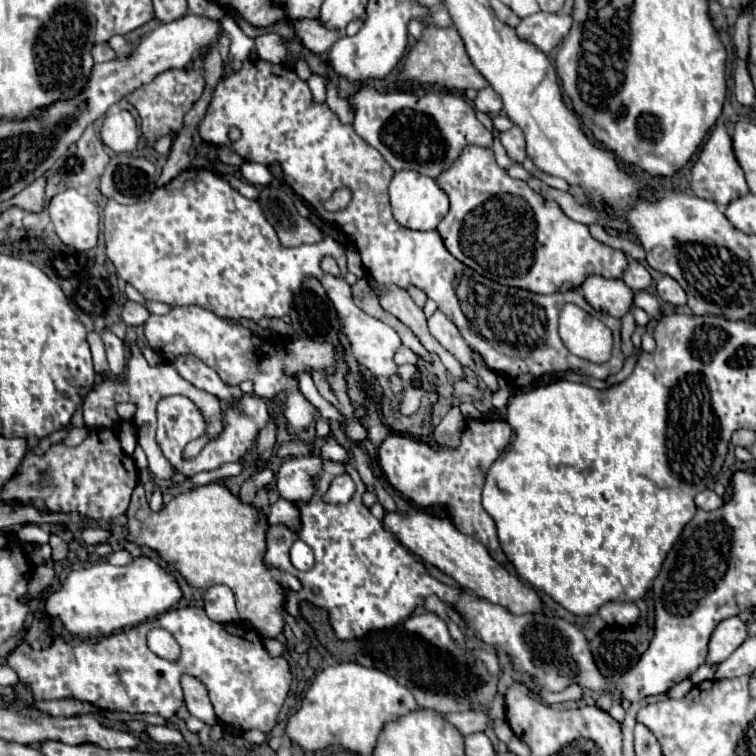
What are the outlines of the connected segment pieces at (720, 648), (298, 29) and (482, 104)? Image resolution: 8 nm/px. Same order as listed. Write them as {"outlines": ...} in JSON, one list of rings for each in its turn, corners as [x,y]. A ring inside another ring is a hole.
{"outlines":[[[[729,617],[729,619],[721,621],[715,627],[713,637],[709,641],[707,663],[725,661],[747,639],[747,635],[749,635],[747,623],[743,623],[739,617]]],[[[299,19],[293,21],[293,25],[295,25],[295,35],[301,39],[301,43],[319,55],[329,51],[329,47],[341,37],[339,31],[327,29],[323,23],[317,23],[317,19]]],[[[485,87],[477,93],[477,99],[473,101],[475,103],[475,109],[487,113],[487,115],[497,115],[503,105],[501,105],[501,97],[491,89],[491,87]]]]}

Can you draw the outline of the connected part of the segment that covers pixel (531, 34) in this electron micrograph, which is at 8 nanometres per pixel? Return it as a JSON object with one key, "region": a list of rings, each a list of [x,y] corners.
{"region":[[[539,11],[535,15],[525,17],[517,25],[517,35],[521,39],[531,41],[533,45],[537,45],[543,53],[549,53],[569,33],[571,23],[573,23],[571,13],[545,13],[545,11]]]}

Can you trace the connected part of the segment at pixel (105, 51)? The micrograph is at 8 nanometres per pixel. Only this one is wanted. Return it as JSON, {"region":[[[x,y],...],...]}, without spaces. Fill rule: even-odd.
{"region":[[[99,43],[99,45],[95,45],[95,47],[93,47],[93,51],[91,51],[91,55],[93,55],[95,63],[101,63],[101,61],[111,61],[111,59],[115,59],[115,51],[113,51],[109,45],[105,45],[105,43]]]}

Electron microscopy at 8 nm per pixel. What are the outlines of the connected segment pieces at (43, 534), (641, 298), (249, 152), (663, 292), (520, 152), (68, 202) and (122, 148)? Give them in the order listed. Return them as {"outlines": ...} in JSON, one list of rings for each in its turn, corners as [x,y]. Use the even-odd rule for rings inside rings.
{"outlines":[[[[25,524],[18,532],[17,537],[28,543],[49,543],[49,532],[40,525]]],[[[637,291],[635,295],[633,295],[633,307],[641,307],[645,313],[649,313],[651,317],[659,317],[661,313],[659,313],[659,303],[657,303],[657,299],[651,295],[651,293],[647,293],[647,291]]],[[[257,59],[255,63],[245,61],[239,71],[233,71],[229,67],[227,73],[217,83],[217,87],[213,91],[213,99],[211,99],[207,113],[201,119],[197,131],[205,143],[215,145],[215,147],[229,147],[245,161],[255,161],[255,163],[263,163],[263,165],[271,165],[271,163],[283,165],[285,167],[285,177],[283,177],[285,183],[303,201],[313,205],[313,209],[325,221],[335,221],[343,229],[343,233],[347,237],[351,237],[351,241],[357,245],[363,267],[371,273],[379,291],[385,291],[385,287],[391,287],[391,285],[397,285],[405,291],[409,289],[409,285],[413,285],[413,287],[425,291],[427,297],[439,305],[439,311],[443,311],[457,325],[463,339],[483,357],[483,361],[499,375],[511,379],[515,385],[529,387],[537,377],[541,377],[545,373],[563,371],[563,369],[575,369],[575,371],[585,373],[585,375],[595,377],[595,379],[605,379],[607,375],[617,373],[621,369],[621,365],[623,365],[623,353],[619,349],[621,321],[617,317],[597,313],[583,299],[581,291],[571,289],[565,293],[539,295],[539,293],[531,293],[531,291],[517,289],[517,287],[505,287],[501,283],[485,279],[477,271],[473,277],[471,267],[465,267],[459,259],[449,255],[449,251],[447,251],[447,247],[445,247],[445,243],[437,231],[413,231],[413,229],[399,225],[391,215],[391,205],[389,205],[389,195],[387,195],[387,185],[389,185],[395,171],[389,167],[389,163],[385,163],[383,155],[377,149],[369,147],[369,143],[365,143],[353,131],[353,127],[349,123],[341,123],[339,117],[329,109],[327,103],[313,103],[313,95],[311,95],[307,81],[299,79],[299,75],[291,67],[281,65],[279,75],[275,73],[275,65],[265,63],[265,59]],[[231,127],[237,127],[241,131],[241,137],[237,141],[229,139]],[[341,187],[347,187],[351,191],[351,203],[345,209],[339,209],[335,213],[325,211],[321,207],[321,201],[331,199],[333,193]],[[565,303],[575,303],[581,309],[593,313],[595,317],[603,319],[603,323],[613,331],[613,357],[607,363],[597,365],[597,363],[583,361],[583,359],[571,355],[567,351],[567,347],[561,343],[561,337],[557,333],[557,317],[559,317],[559,311]]],[[[667,275],[657,283],[657,295],[663,301],[673,303],[673,305],[685,305],[687,303],[685,291],[679,287],[679,283],[673,277],[667,277]]],[[[513,125],[509,131],[501,133],[499,139],[501,139],[503,147],[507,149],[507,153],[509,153],[509,157],[511,157],[513,161],[521,163],[521,161],[527,157],[527,155],[525,155],[525,135],[523,135],[523,131],[521,131],[517,125]]],[[[67,189],[55,195],[47,207],[57,237],[77,251],[87,251],[97,245],[99,211],[85,195]]],[[[125,109],[109,111],[101,123],[101,139],[117,153],[131,153],[139,141],[139,131],[131,113]]]]}

